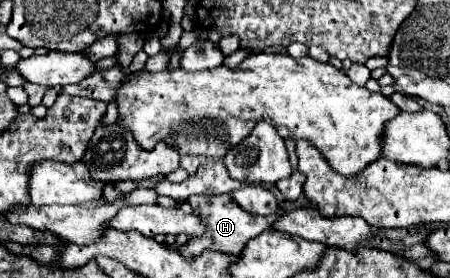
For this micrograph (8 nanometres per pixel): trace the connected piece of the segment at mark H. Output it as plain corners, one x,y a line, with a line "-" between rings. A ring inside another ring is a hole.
195,195
195,197
189,197
189,205
193,207
193,213
205,223
205,233
199,235
199,237
191,237
185,245
179,247
179,253
183,253
183,257
197,257
207,249
221,251
221,253
227,253
227,255
239,255
243,245
249,239
271,229
275,215
277,215
277,213
273,213
271,217
251,215
251,213
243,211
237,205
237,201
231,199
231,195

